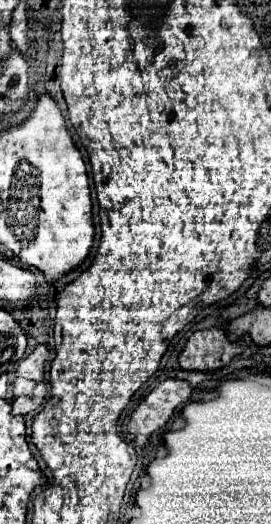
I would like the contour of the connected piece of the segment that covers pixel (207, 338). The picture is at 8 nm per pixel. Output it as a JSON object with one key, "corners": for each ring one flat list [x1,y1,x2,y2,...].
{"corners":[[204,329,194,331,192,337,186,341,178,361,182,369,196,369,196,371,212,371,228,365,232,357,242,353,244,349,238,343,226,339,222,329]]}

